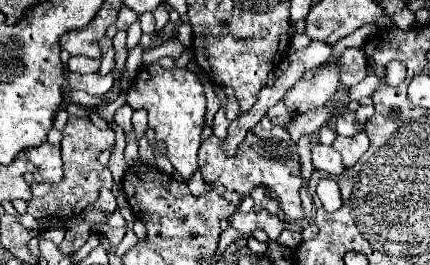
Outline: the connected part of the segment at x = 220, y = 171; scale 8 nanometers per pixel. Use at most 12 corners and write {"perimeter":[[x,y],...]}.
{"perimeter":[[264,116],[234,156],[226,140],[202,142],[208,186],[248,196],[258,184],[302,218],[298,146]]}

